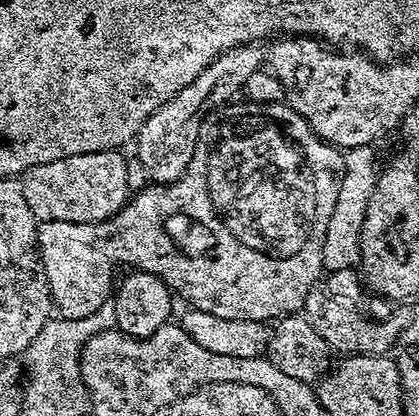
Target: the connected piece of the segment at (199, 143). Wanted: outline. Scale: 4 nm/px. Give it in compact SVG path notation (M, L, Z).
M236 100L225 104L204 115L198 128L198 140L194 144L194 156L190 164L186 164L186 172L177 182L168 185L148 184L145 190L131 195L123 208L105 222L90 224L74 224L73 222L40 222L36 228L36 247L40 249L40 263L46 272L46 280L50 284L50 296L55 313L70 321L80 321L98 312L102 304L113 297L116 278L116 266L132 266L133 271L154 274L162 279L173 295L188 301L193 310L210 312L210 316L222 316L222 320L250 320L251 322L271 323L288 315L303 311L306 296L317 285L316 282L324 270L323 236L329 223L330 214L334 209L340 178L344 172L344 157L337 147L329 142L321 142L320 137L291 110L283 101L270 104L258 104L247 100Z

